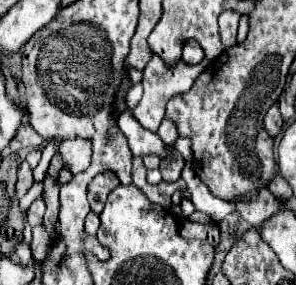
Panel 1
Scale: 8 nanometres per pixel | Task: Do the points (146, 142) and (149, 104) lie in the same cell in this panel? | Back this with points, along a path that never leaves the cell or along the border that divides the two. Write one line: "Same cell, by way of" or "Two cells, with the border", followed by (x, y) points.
Two cells, with the border (130, 111), (133, 115), (133, 118), (135, 118), (135, 120), (143, 128), (146, 128), (151, 132), (157, 133)

